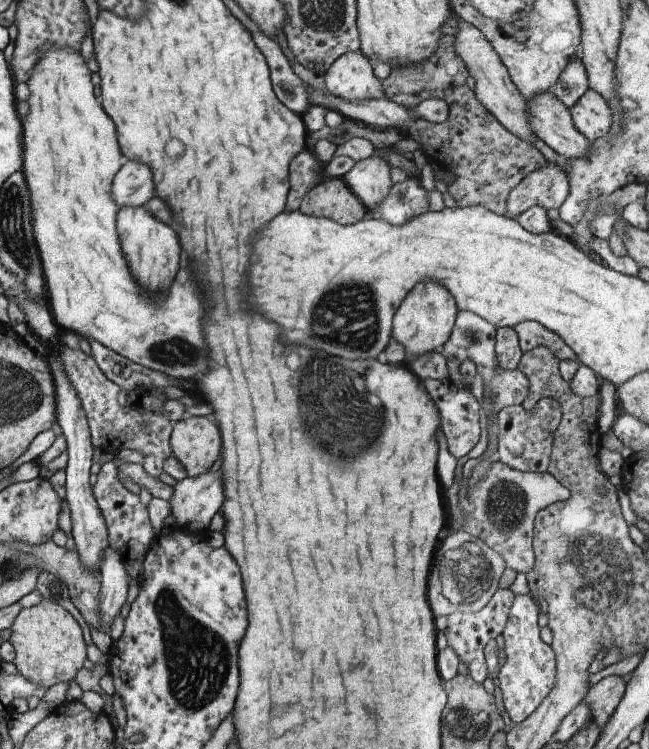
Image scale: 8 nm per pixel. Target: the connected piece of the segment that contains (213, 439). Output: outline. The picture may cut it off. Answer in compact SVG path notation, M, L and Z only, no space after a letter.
M186 415L173 425L172 450L188 477L209 472L222 450L218 426L208 418Z

